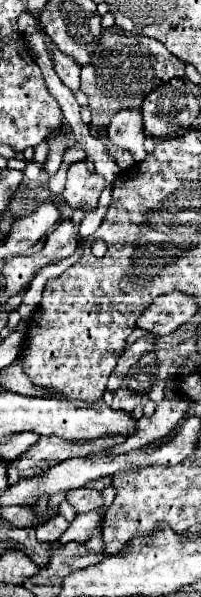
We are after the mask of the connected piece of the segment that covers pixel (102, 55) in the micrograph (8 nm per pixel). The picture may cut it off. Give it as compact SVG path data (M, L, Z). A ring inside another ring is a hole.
M119 27L105 29L103 41L99 43L91 63L83 67L81 91L89 97L89 109L93 113L91 135L99 135L111 123L111 117L121 109L139 109L147 93L169 79L185 79L185 63L175 55L167 53L163 45L151 37L133 35Z

